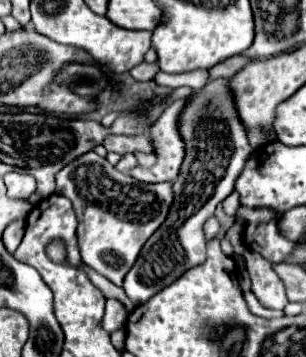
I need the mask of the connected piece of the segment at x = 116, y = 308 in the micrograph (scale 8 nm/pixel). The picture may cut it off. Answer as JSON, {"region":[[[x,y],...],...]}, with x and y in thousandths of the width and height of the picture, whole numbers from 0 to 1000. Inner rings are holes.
{"region":[[[346,852],[346,874],[340,874],[340,891],[333,891],[333,919],[353,936],[405,919],[412,896],[418,896],[418,874],[405,868],[399,852]]]}

